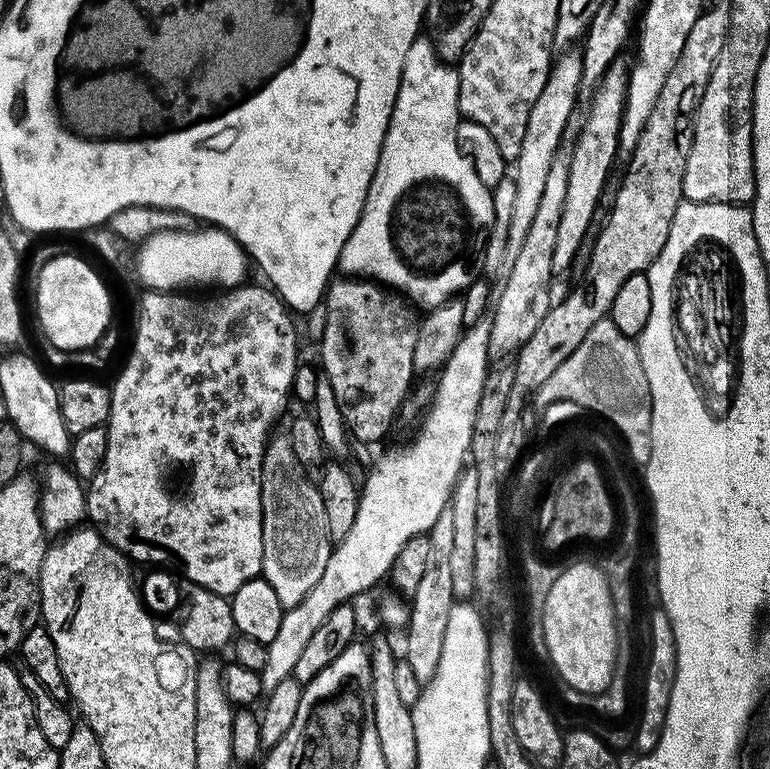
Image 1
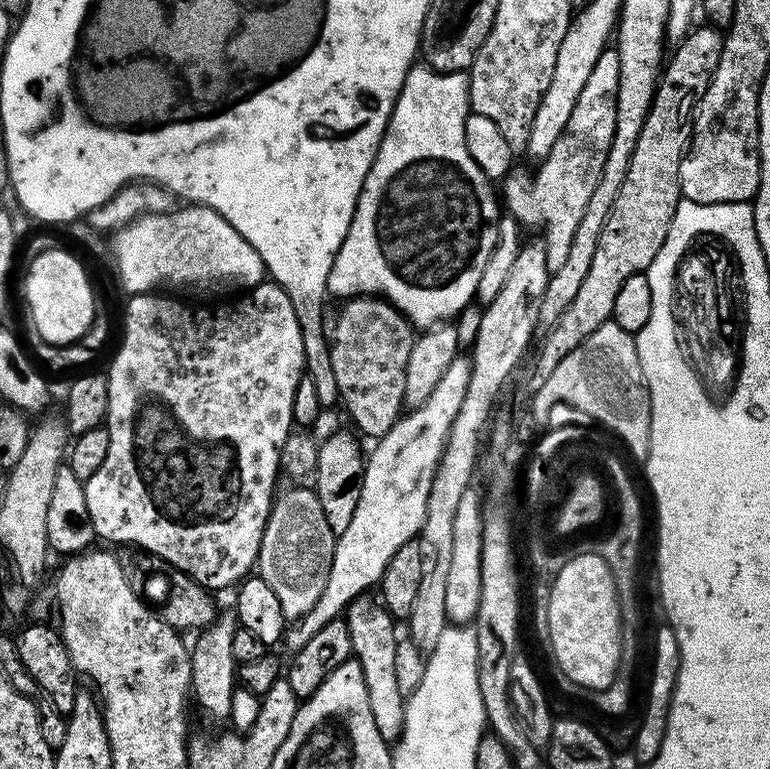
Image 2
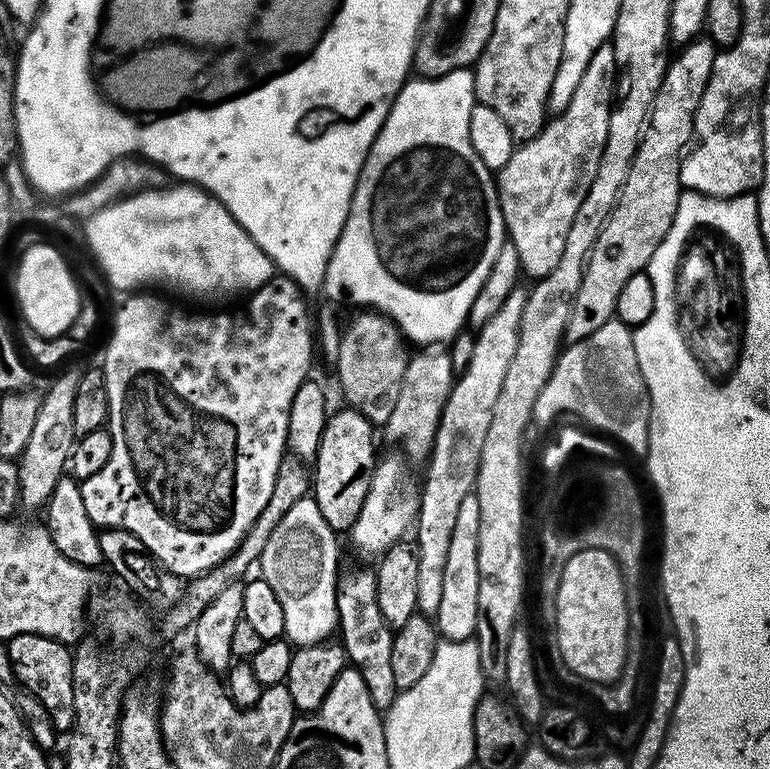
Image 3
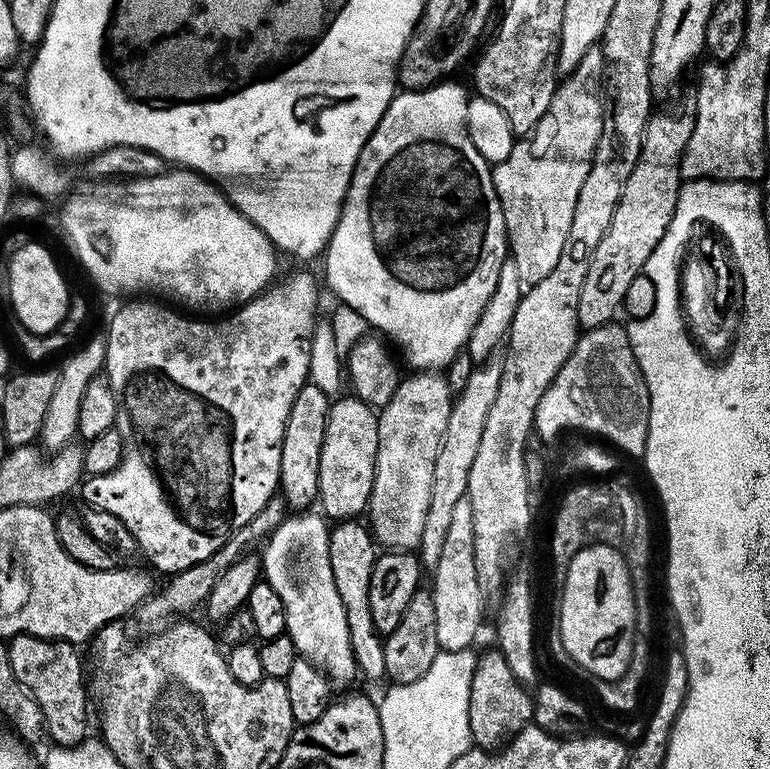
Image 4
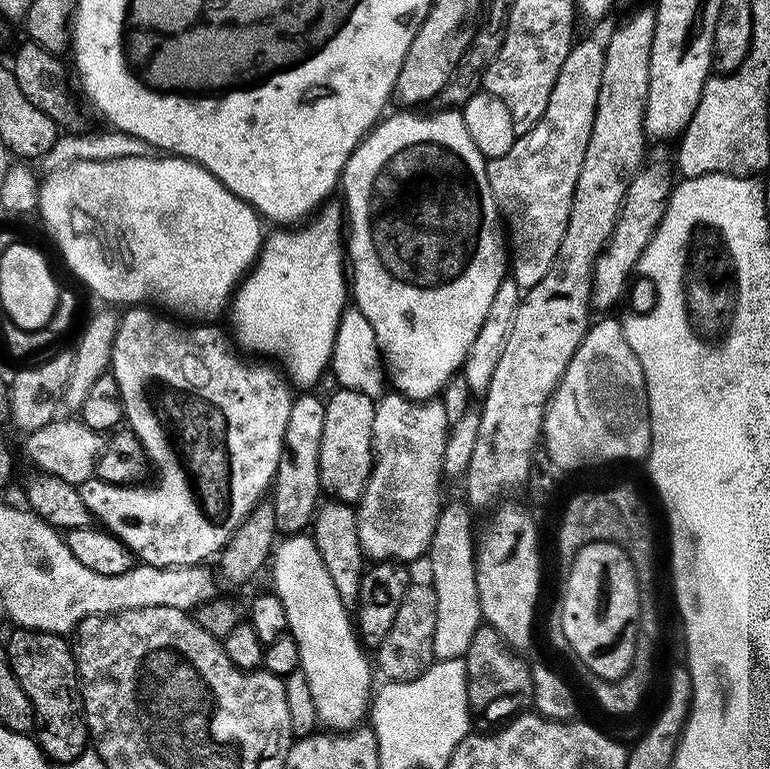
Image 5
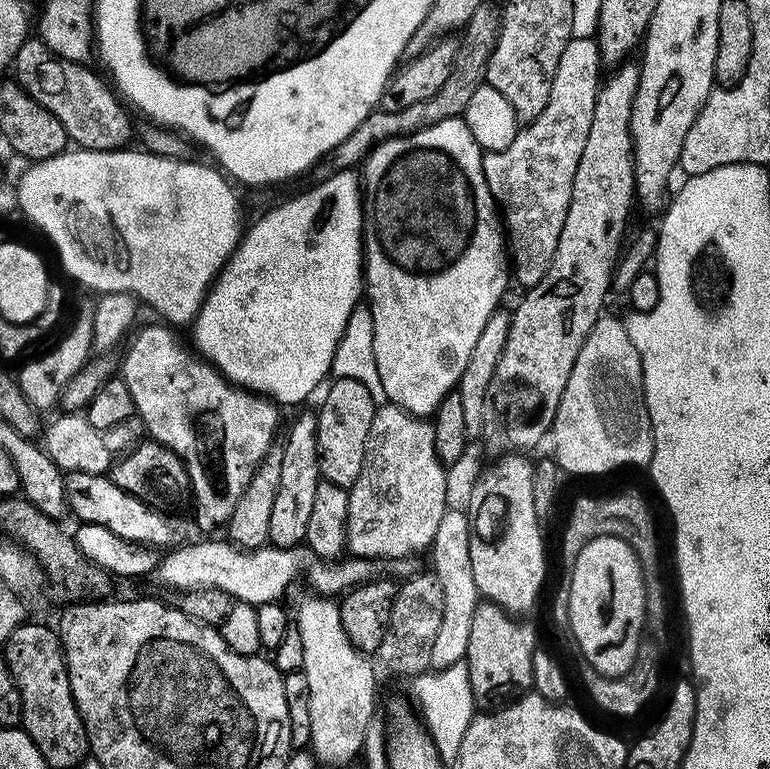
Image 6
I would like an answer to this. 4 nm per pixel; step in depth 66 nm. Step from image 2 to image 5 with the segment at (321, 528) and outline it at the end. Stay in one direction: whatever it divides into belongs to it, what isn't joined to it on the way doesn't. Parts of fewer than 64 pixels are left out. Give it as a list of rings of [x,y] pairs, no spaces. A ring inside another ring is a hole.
[[[285,535],[275,545],[270,557],[271,568],[271,587],[282,606],[286,606],[288,632],[294,642],[298,642],[299,671],[304,673],[309,683],[317,721],[325,724],[328,730],[359,727],[370,712],[374,668],[369,653],[358,639],[349,609],[342,602],[338,590],[334,590],[334,582],[330,582],[330,570],[326,570],[326,562],[322,562],[322,554],[318,554],[318,546],[311,535]]]

